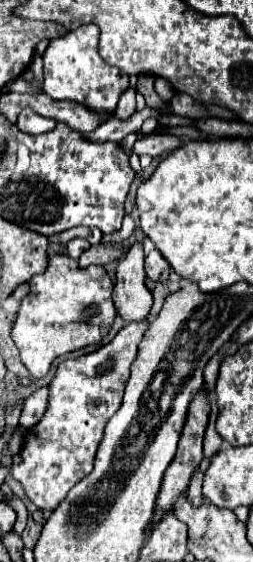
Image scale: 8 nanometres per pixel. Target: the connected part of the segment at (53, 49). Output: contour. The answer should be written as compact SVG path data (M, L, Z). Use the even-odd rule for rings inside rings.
M93 23L81 25L79 29L69 31L59 39L51 39L47 51L43 53L43 73L45 73L43 91L53 99L77 101L99 115L111 117L115 113L121 93L129 87L129 75L121 73L117 67L107 65L97 53L97 43L99 43L99 29Z

